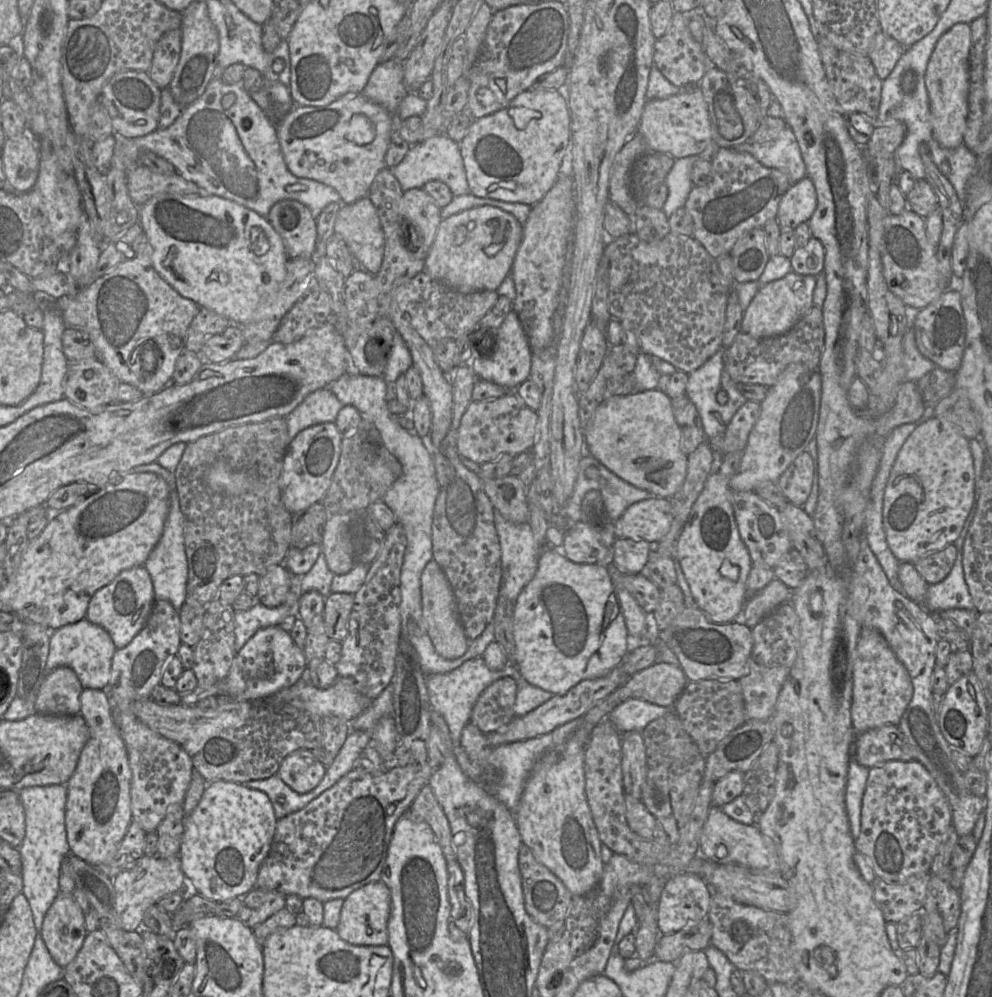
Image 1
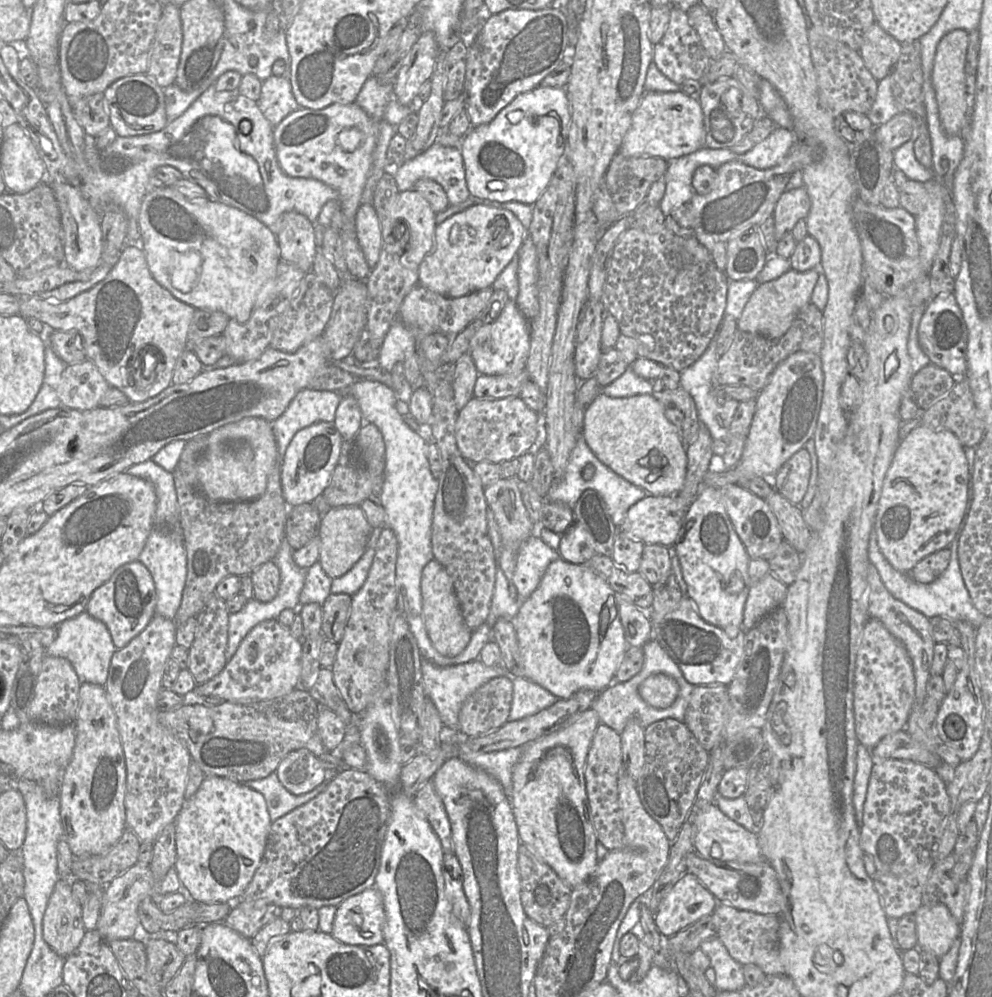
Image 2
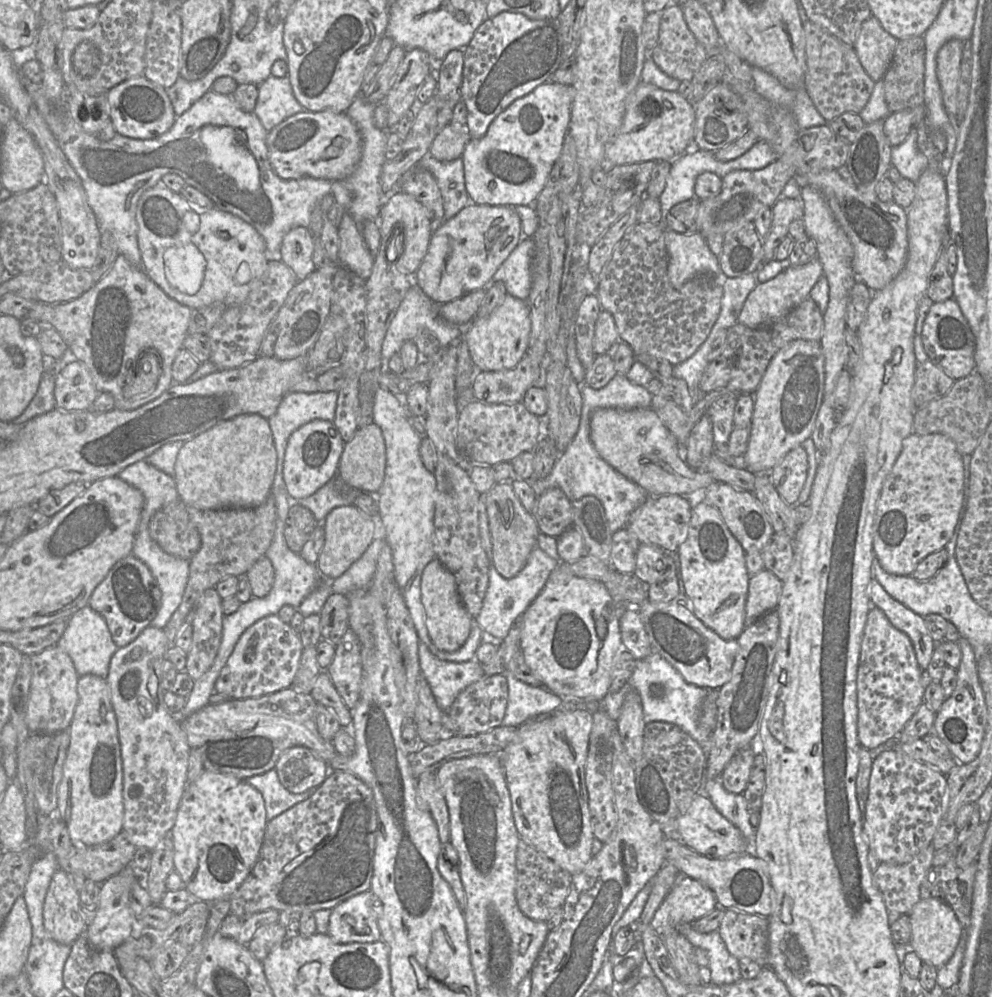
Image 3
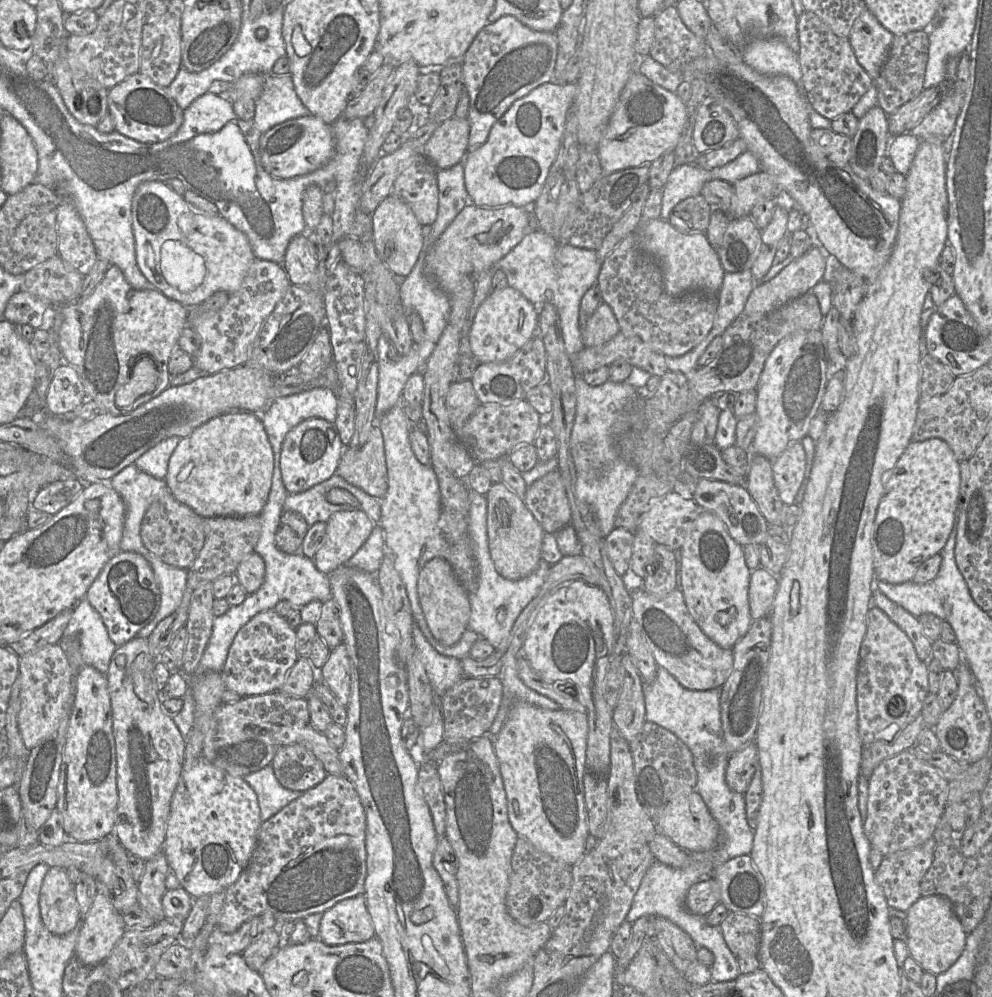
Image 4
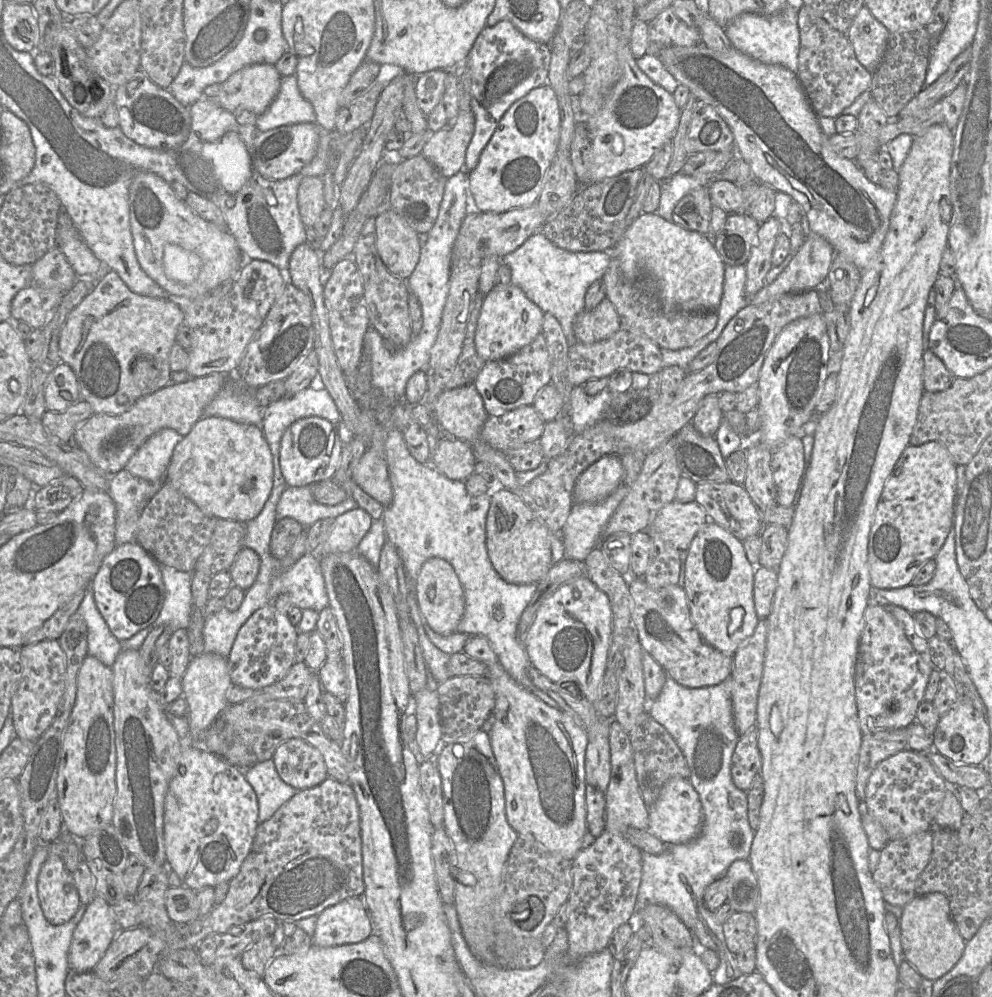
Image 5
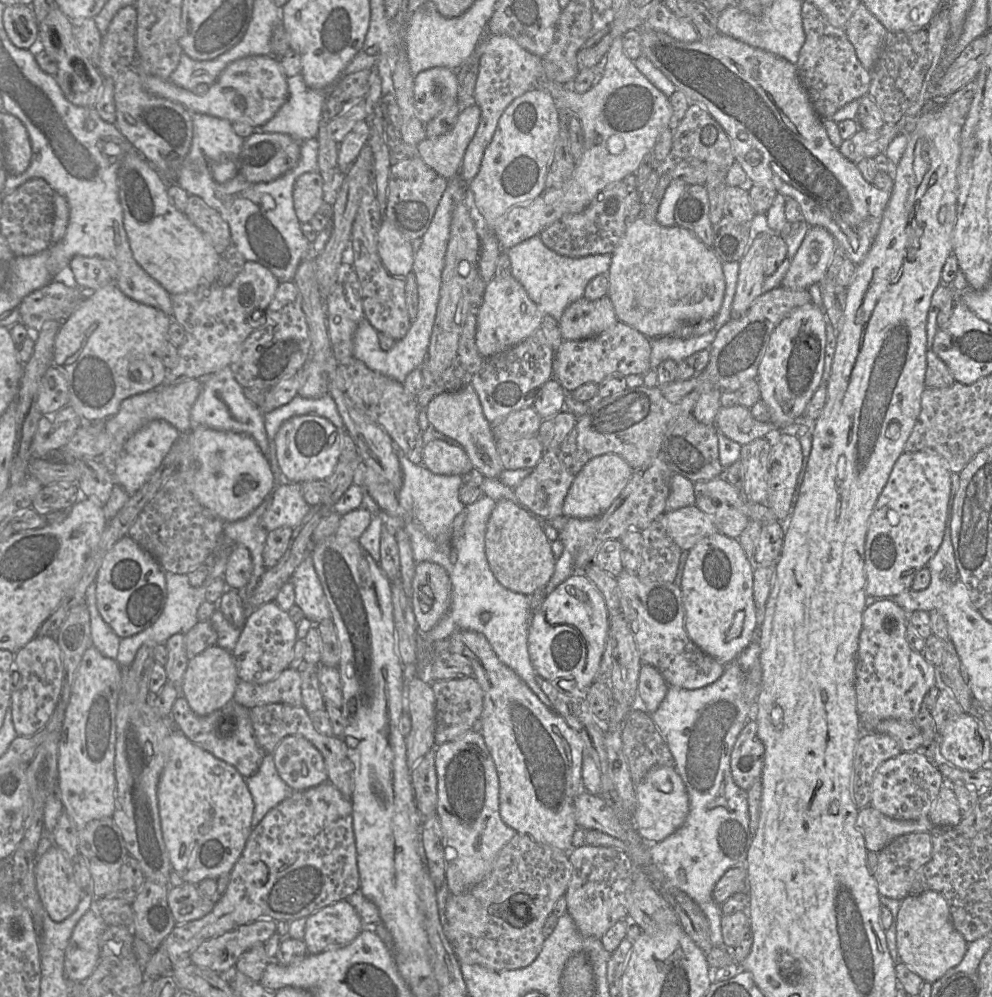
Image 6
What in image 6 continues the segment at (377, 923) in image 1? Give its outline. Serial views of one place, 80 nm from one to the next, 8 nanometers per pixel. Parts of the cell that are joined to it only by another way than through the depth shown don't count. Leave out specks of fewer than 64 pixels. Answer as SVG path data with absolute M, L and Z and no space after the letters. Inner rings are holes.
M341 900L306 918L303 941L308 954L319 954L351 943L363 929L354 907Z

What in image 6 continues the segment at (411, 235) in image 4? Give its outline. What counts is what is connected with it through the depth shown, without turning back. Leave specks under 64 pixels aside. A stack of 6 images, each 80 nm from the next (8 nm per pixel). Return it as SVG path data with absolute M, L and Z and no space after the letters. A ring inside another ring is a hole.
M387 219L382 221L378 231L377 249L384 267L393 277L405 279L413 271L415 253L412 248L412 241L406 239Z

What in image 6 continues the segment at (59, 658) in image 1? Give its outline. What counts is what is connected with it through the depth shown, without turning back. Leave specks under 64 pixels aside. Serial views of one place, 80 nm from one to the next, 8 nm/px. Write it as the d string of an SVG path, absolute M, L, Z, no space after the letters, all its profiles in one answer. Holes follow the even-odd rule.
M93 581L86 590L85 604L90 616L91 645L103 656L116 659L120 638L100 616L96 606L96 585Z

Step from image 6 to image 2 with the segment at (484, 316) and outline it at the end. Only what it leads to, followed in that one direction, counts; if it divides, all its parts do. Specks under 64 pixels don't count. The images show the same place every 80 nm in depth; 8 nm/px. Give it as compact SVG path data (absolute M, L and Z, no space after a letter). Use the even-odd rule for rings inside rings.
M516 302L506 303L497 319L482 325L470 340L469 352L479 374L504 375L526 369L530 349L529 322L518 309Z

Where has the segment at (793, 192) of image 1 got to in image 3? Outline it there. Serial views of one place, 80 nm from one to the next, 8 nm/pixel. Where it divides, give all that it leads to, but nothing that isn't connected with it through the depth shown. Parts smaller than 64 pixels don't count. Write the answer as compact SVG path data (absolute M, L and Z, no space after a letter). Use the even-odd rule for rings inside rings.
M799 198L778 199L772 207L772 223L768 235L763 239L762 264L775 256L777 247L788 235L788 228L793 220L804 215L804 202Z

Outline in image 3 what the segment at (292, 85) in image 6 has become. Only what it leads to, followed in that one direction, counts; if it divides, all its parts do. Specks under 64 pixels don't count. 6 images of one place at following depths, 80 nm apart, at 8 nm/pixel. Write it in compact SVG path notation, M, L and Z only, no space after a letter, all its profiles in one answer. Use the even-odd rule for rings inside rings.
M270 75L259 85L254 113L267 131L304 110L294 96L287 75L284 77Z

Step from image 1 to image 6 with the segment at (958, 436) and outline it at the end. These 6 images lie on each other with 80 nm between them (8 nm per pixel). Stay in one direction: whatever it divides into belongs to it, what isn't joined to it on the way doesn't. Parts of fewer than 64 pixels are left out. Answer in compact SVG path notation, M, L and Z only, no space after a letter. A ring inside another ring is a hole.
M903 452L869 518L865 541L866 594L893 598L911 588L916 573L940 547L947 524L951 471L936 452Z

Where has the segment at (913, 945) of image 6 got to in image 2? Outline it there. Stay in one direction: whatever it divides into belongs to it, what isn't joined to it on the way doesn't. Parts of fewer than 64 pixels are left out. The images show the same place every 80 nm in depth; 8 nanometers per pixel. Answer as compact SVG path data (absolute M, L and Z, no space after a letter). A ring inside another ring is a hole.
M943 903L934 906L922 905L916 912L917 948L920 951L933 953L938 959L944 956L951 948L954 940L960 936L960 925L950 910Z

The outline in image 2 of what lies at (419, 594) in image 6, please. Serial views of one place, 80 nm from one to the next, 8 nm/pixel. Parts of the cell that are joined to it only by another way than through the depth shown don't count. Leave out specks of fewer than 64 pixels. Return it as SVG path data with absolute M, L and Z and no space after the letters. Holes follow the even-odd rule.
M435 559L423 569L421 593L423 619L433 647L443 656L458 656L469 644L473 631L465 623L451 577Z

